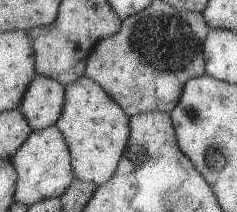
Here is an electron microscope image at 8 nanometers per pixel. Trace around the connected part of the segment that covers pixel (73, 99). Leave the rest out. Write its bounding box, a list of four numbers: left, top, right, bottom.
[55,76,130,186]

